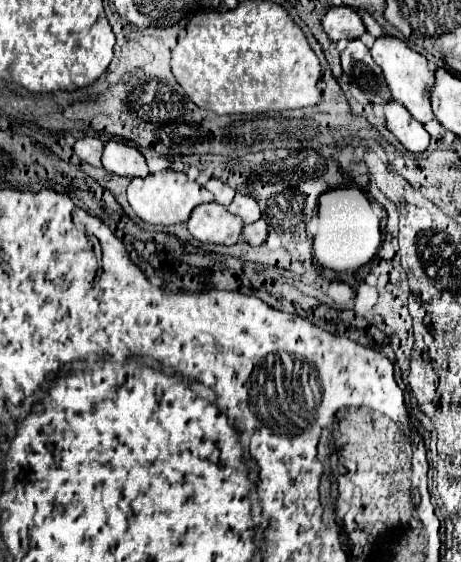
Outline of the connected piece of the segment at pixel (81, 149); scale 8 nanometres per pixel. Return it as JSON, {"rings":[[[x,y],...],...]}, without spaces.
{"rings":[[[81,137],[75,143],[75,153],[79,159],[91,163],[93,167],[101,167],[103,147],[105,147],[105,143],[99,137]]]}

